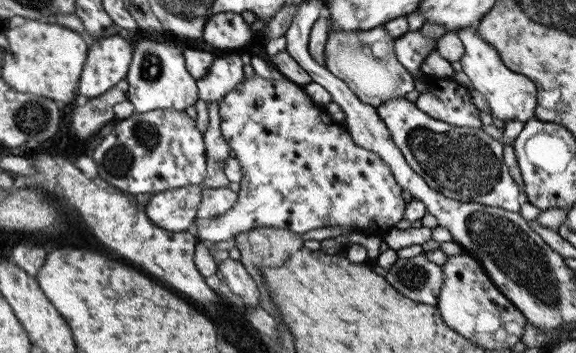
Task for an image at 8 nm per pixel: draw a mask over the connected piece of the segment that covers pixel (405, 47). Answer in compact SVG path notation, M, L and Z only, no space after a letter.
M421 29L408 31L395 39L395 56L415 79L427 56L436 51L436 44L437 41L425 36Z

